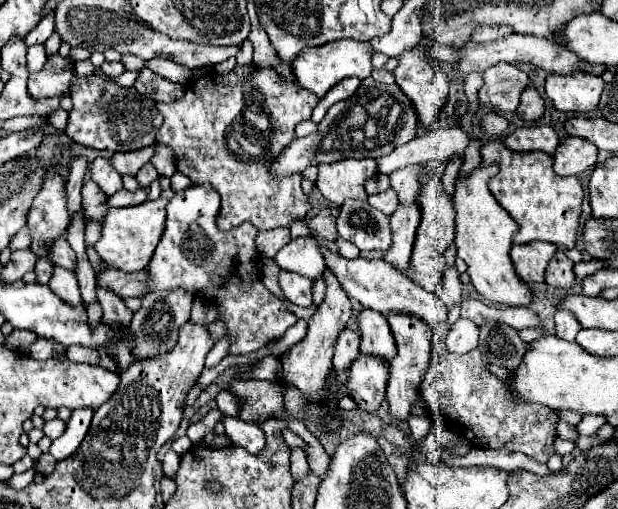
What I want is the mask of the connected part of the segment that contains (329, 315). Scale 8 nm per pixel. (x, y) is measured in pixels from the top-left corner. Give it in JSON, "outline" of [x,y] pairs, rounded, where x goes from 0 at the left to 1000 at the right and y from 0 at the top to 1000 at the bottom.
{"outline":[[[524,532],[521,548],[528,552],[528,583],[524,583],[521,599],[515,603],[515,611],[498,631],[498,658],[453,701],[456,725],[460,725],[453,752],[482,764],[492,776],[492,784],[502,792],[518,792],[528,776],[531,737],[537,733],[540,674],[544,674],[547,654],[560,642],[560,631],[566,627],[566,615],[570,615],[566,587],[557,576],[557,568],[550,568],[550,556],[544,552],[544,544],[537,544],[537,536],[531,536],[531,532]]]}

